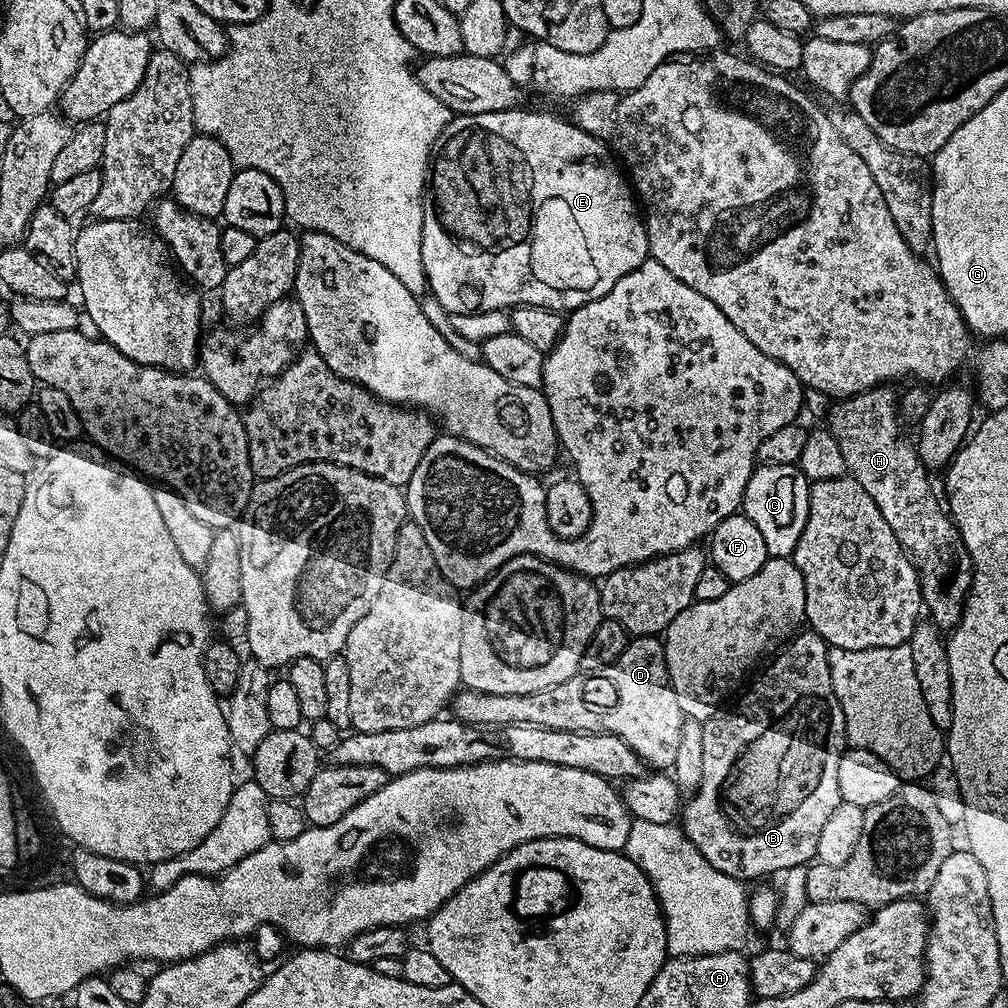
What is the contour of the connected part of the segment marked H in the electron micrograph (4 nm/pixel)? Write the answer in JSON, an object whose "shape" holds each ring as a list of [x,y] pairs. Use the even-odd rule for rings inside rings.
{"shape":[[[881,386],[837,399],[828,416],[826,428],[832,433],[834,442],[838,442],[838,450],[842,450],[847,475],[856,480],[858,486],[870,494],[870,498],[874,498],[874,506],[882,510],[882,518],[886,518],[890,530],[894,530],[894,538],[898,538],[904,552],[912,558],[912,564],[920,576],[920,599],[927,615],[928,612],[932,615],[929,616],[931,623],[941,633],[948,634],[962,618],[968,591],[972,589],[972,559],[945,505],[941,501],[939,504],[932,493],[932,484],[928,481],[929,469],[920,460],[915,443],[900,433],[902,417],[898,411],[897,393],[892,393],[892,390],[891,387]]]}

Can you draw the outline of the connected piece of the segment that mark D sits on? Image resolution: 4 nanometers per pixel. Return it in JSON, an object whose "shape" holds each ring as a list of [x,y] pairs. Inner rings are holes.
{"shape":[[[638,636],[629,639],[626,650],[610,666],[602,670],[579,671],[566,682],[534,694],[486,694],[469,690],[457,691],[451,705],[455,719],[463,724],[533,724],[546,726],[550,730],[574,730],[575,732],[605,732],[622,738],[632,750],[652,770],[670,770],[678,754],[678,745],[682,743],[682,726],[685,714],[678,706],[678,694],[668,681],[668,667],[664,657],[664,645],[656,636]]]}

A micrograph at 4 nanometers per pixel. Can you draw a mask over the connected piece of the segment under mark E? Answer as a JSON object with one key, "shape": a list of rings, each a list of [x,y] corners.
{"shape":[[[523,107],[490,114],[453,115],[442,134],[430,161],[426,181],[426,203],[422,226],[422,266],[426,270],[428,292],[438,298],[451,315],[474,315],[484,311],[505,311],[522,306],[546,306],[567,314],[574,308],[594,302],[614,290],[616,283],[630,274],[644,260],[649,259],[648,230],[638,207],[634,189],[626,179],[613,153],[598,138],[586,134],[571,119],[555,116],[552,112],[524,112]]]}

